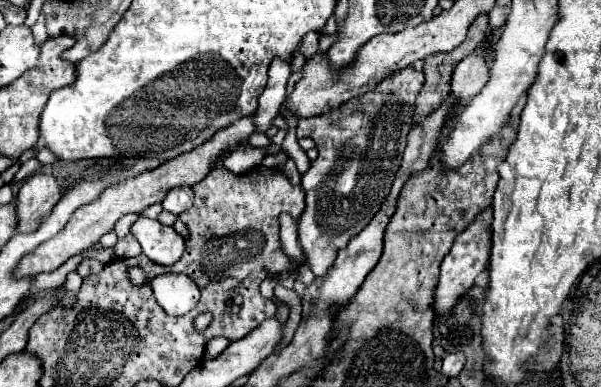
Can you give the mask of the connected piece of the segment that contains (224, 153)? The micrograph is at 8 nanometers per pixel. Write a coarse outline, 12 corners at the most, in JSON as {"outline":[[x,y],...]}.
{"outline":[[254,115],[154,171],[106,189],[58,237],[22,257],[16,275],[58,269],[126,213],[196,185],[246,147]]}

